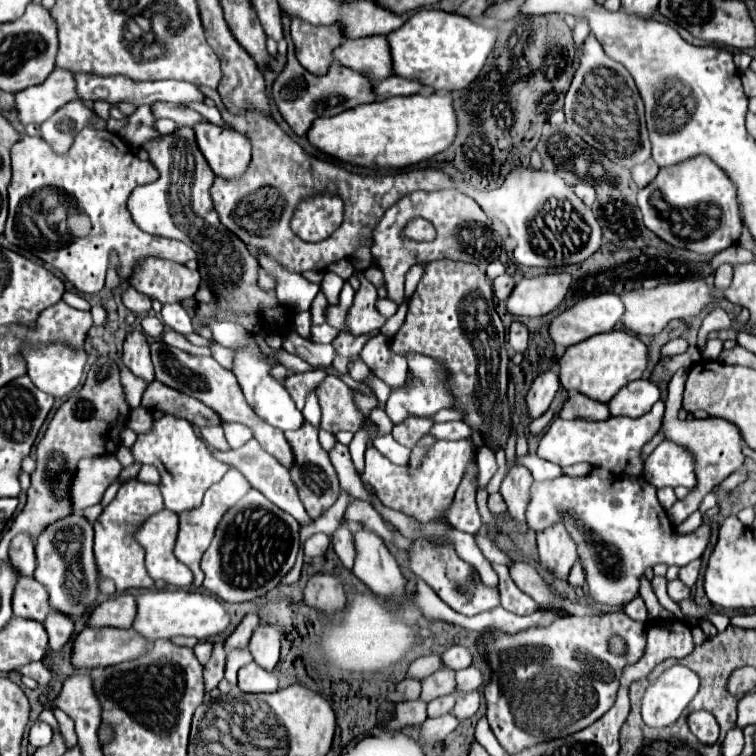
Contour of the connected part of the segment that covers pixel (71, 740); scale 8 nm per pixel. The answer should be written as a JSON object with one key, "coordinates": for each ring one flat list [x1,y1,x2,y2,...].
{"coordinates":[[54,709,53,714,59,722,61,734,63,734,65,742,67,742,67,748,71,748,71,744,77,744,77,734,75,734,75,724,73,724,73,720,59,709]]}

